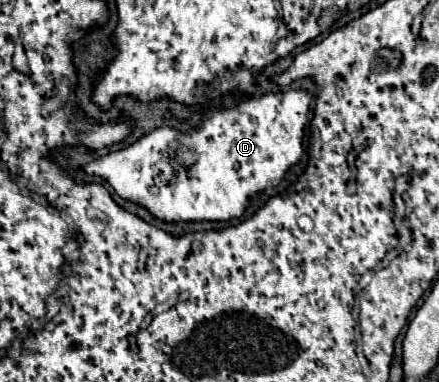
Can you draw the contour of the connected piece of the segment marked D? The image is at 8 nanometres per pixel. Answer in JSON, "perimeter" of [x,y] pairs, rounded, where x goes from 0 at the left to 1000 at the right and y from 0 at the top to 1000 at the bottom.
{"perimeter":[[[647,236],[615,241],[592,257],[574,257],[560,272],[547,272],[506,293],[474,293],[465,325],[428,356],[405,351],[401,340],[369,330],[346,351],[333,351],[310,377],[241,403],[196,435],[200,455],[219,455],[251,476],[269,513],[314,529],[337,545],[351,565],[405,581],[405,576],[524,576],[551,565],[560,529],[574,508],[601,492],[633,482],[651,445],[674,429],[688,408],[688,356],[702,319],[702,283],[711,251],[697,236]]]}

